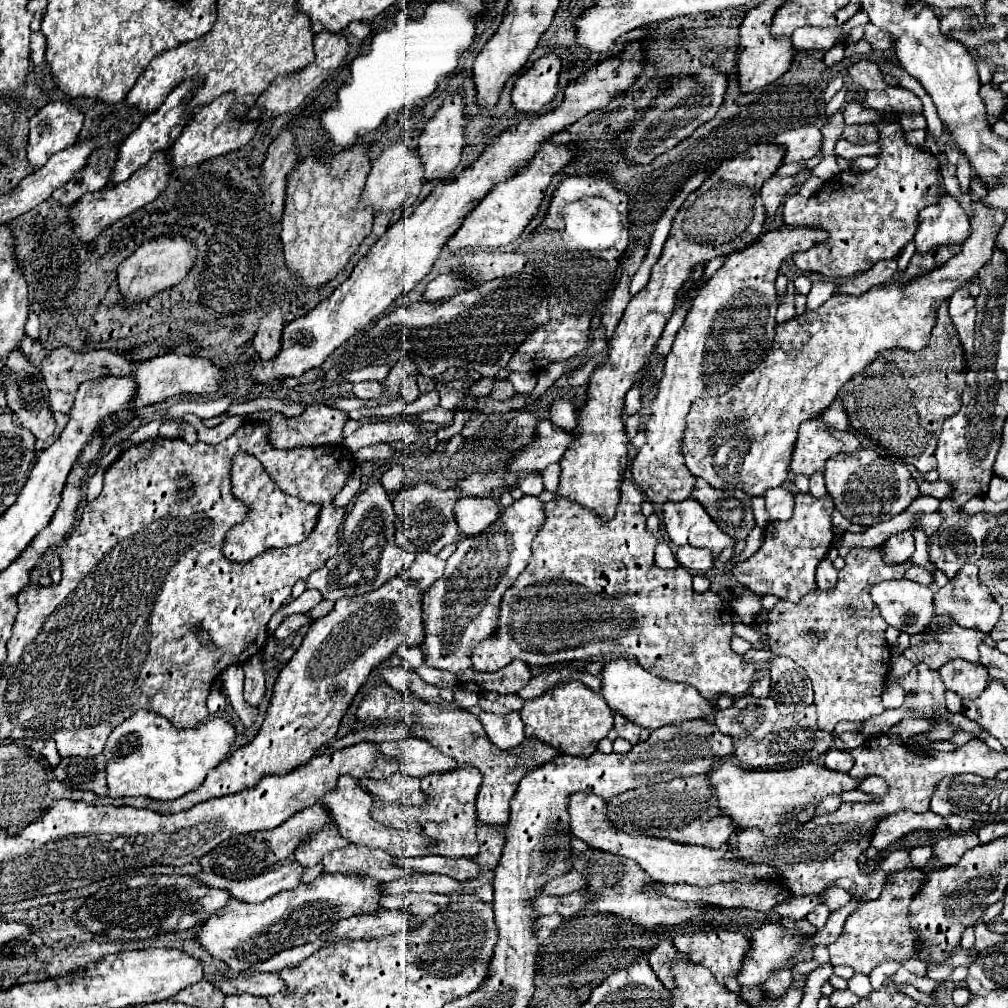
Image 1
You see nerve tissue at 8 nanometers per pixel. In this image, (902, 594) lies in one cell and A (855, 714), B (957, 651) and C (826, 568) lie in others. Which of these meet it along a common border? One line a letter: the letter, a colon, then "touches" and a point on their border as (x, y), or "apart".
A: touches (873, 600)
B: touches (927, 628)
C: apart

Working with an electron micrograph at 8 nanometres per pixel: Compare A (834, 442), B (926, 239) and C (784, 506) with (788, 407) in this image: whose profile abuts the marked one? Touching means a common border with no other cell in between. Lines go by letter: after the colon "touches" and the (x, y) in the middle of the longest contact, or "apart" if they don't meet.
A: touches (795, 440)
B: touches (969, 231)
C: touches (773, 487)

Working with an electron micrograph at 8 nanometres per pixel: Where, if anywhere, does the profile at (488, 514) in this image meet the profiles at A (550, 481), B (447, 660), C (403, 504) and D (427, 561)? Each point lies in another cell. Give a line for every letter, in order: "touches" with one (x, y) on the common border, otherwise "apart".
A: apart
B: touches (485, 528)
C: touches (454, 514)
D: apart

